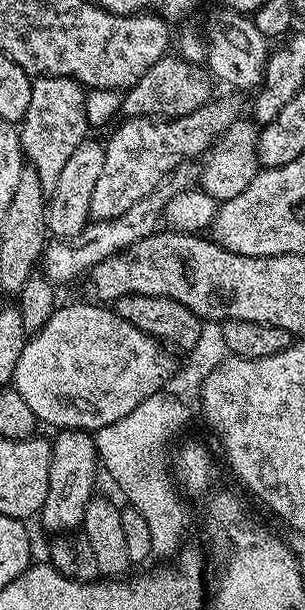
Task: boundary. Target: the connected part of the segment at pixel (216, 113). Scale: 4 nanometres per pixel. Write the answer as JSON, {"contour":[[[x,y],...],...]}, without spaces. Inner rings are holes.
{"contour":[[[217,99],[204,104],[190,115],[179,115],[177,119],[159,121],[154,117],[130,117],[122,121],[126,123],[119,122],[109,132],[110,140],[104,143],[104,169],[100,169],[96,189],[92,189],[91,216],[98,221],[109,221],[116,215],[122,215],[132,209],[136,201],[159,190],[158,178],[161,175],[176,170],[185,159],[197,160],[209,151],[240,115],[236,104]]]}

